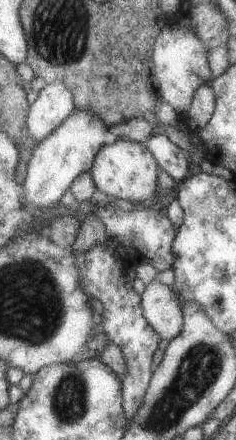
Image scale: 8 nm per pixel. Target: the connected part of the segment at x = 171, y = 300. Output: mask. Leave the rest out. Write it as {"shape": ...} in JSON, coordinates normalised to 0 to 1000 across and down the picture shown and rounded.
{"shape":[[[665,632],[648,634],[631,645],[614,648],[593,673],[593,700],[602,700],[602,718],[619,727],[619,736],[669,759],[678,770],[720,775],[763,759],[775,741],[775,718],[767,709],[767,684],[725,652],[686,648]]]}

